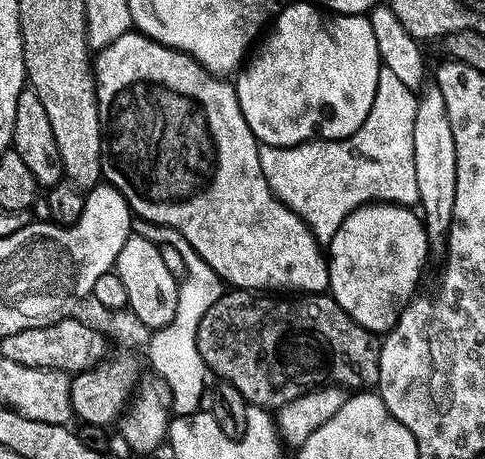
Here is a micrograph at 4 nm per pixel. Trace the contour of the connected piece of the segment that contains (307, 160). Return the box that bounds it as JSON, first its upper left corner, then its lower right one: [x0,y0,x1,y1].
[260,68,418,243]

